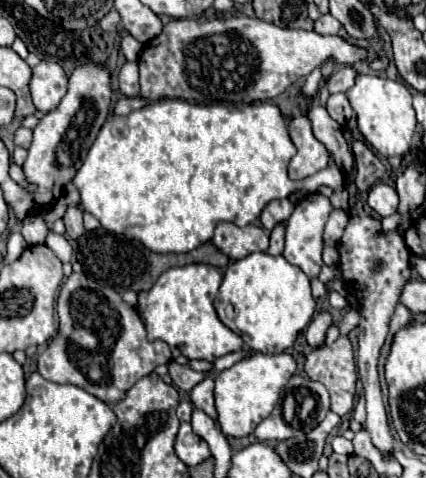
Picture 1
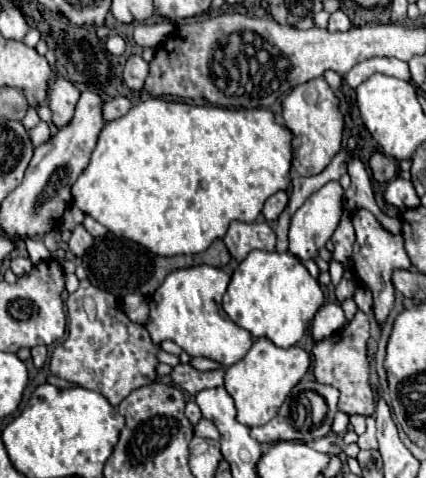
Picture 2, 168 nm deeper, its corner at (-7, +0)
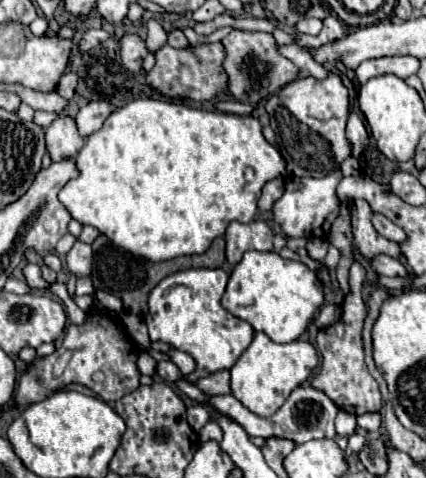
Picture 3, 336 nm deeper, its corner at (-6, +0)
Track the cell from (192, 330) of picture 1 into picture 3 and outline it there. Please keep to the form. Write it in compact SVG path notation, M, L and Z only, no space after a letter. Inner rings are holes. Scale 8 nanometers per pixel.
M184 269L162 279L150 293L150 311L146 315L150 341L164 341L194 357L198 369L194 375L186 377L188 381L200 379L202 375L210 375L214 371L230 369L252 343L254 329L220 305L226 281L228 273L224 269Z

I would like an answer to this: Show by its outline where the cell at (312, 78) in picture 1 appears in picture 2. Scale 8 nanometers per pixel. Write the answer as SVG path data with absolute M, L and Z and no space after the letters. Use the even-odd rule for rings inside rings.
M323 77L311 79L299 87L293 87L291 93L283 99L283 119L285 127L291 131L291 153L293 153L293 169L303 175L319 175L329 161L341 151L343 141L343 113L339 111L339 99L333 89L325 83Z

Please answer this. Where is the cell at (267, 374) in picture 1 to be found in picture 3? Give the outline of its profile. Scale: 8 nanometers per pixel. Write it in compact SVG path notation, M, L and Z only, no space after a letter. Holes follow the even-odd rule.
M256 333L250 347L240 355L236 365L230 369L232 395L258 417L270 417L282 407L290 391L310 377L316 365L318 355L308 341L292 341L280 345L274 343L266 333Z

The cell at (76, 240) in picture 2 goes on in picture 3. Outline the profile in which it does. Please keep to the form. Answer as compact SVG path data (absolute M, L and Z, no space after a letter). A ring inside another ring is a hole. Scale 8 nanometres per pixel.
M76 239L74 247L66 255L66 263L68 263L68 269L72 273L76 273L78 277L88 275L92 269L92 247L88 243L82 243L80 239Z

